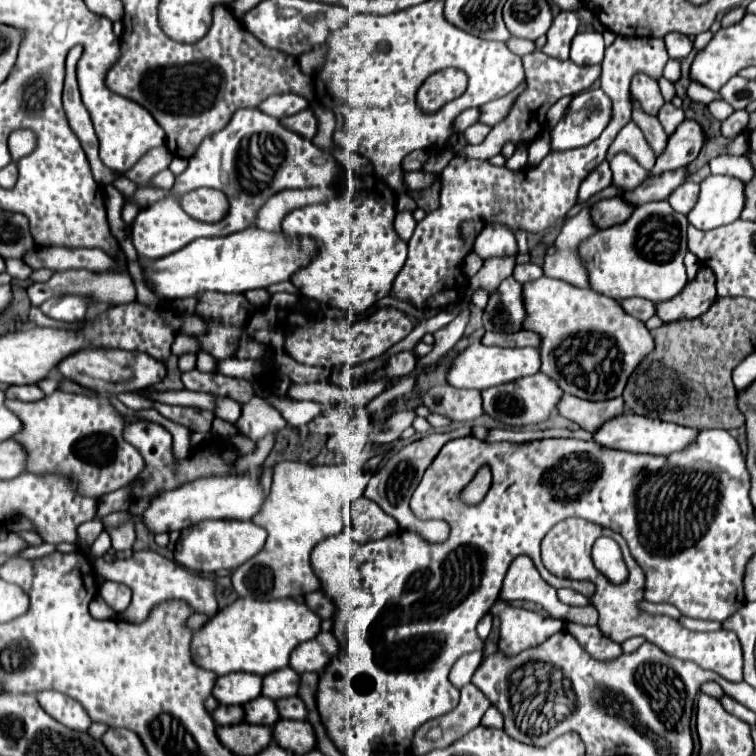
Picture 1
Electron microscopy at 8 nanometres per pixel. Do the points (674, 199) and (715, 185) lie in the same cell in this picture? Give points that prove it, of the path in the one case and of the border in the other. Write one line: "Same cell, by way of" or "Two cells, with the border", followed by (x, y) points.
Two cells, with the border (686, 215), (695, 207), (695, 204), (697, 203), (700, 192), (700, 184)

